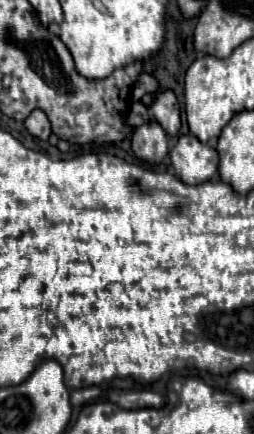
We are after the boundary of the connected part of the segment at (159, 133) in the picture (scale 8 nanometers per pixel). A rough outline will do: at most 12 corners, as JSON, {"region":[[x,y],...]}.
{"region":[[156,121],[134,129],[132,151],[158,165],[168,155],[168,135]]}

